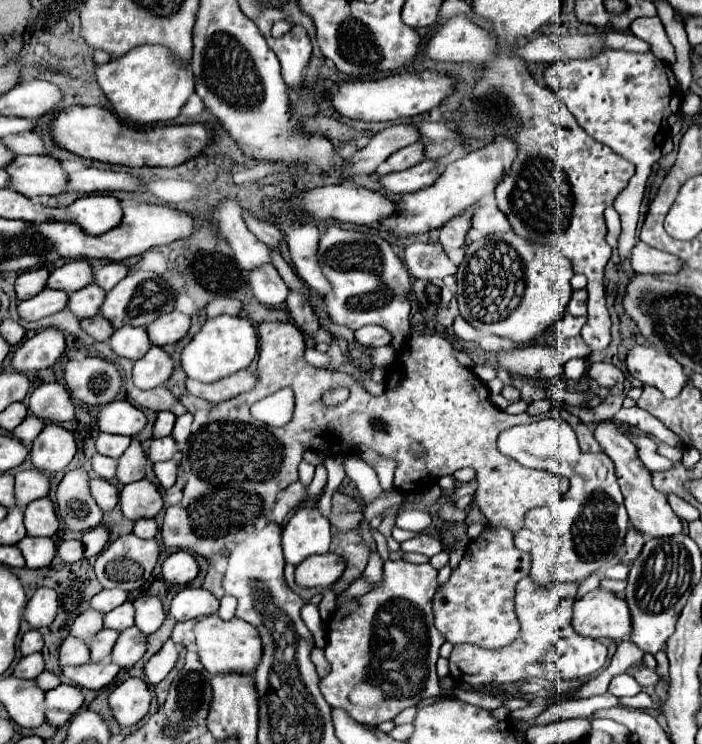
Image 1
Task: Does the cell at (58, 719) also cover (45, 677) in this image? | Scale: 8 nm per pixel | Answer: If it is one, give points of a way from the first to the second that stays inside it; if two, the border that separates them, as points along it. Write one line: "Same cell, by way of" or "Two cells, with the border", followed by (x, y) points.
Two cells, with the border (46, 692), (48, 690), (52, 690), (52, 688), (55, 688), (56, 686), (59, 686), (63, 681)

